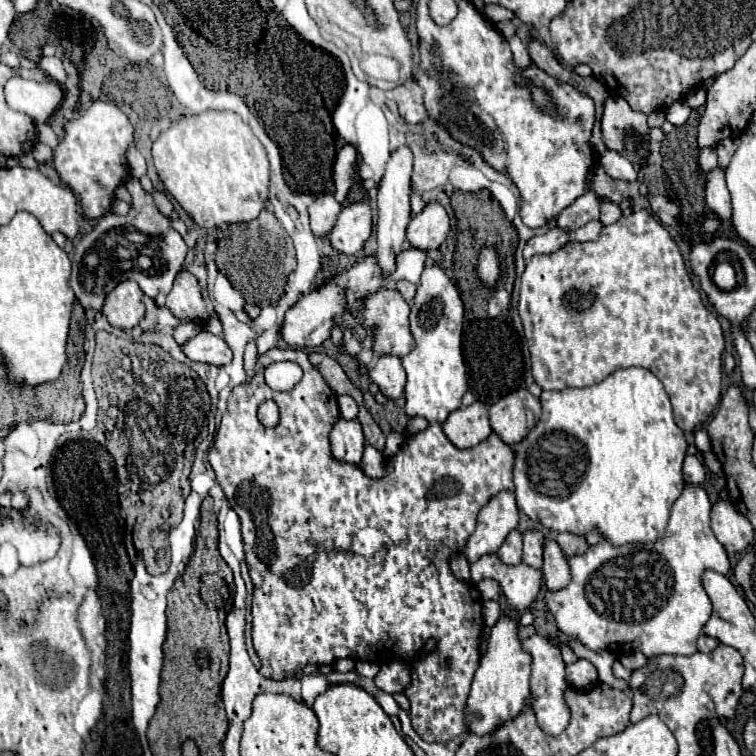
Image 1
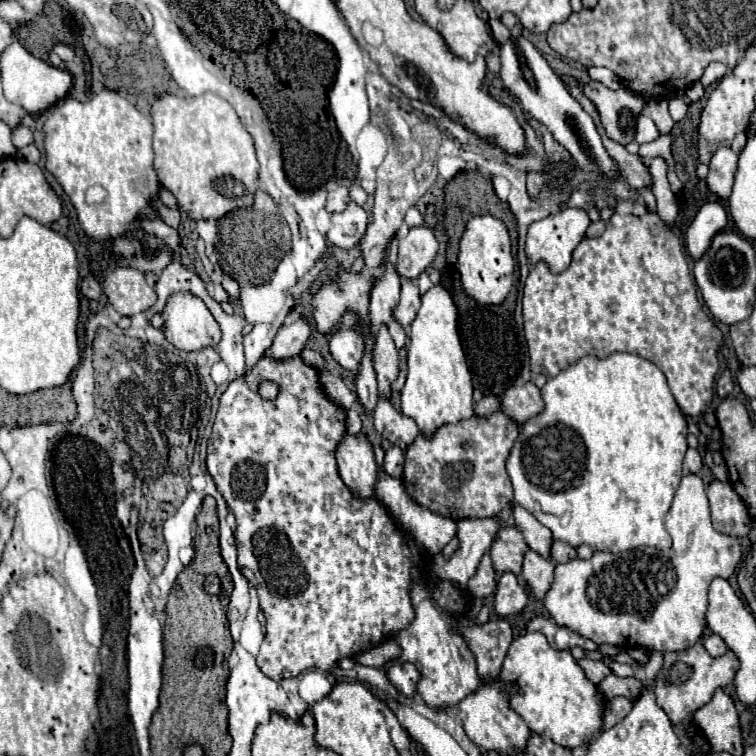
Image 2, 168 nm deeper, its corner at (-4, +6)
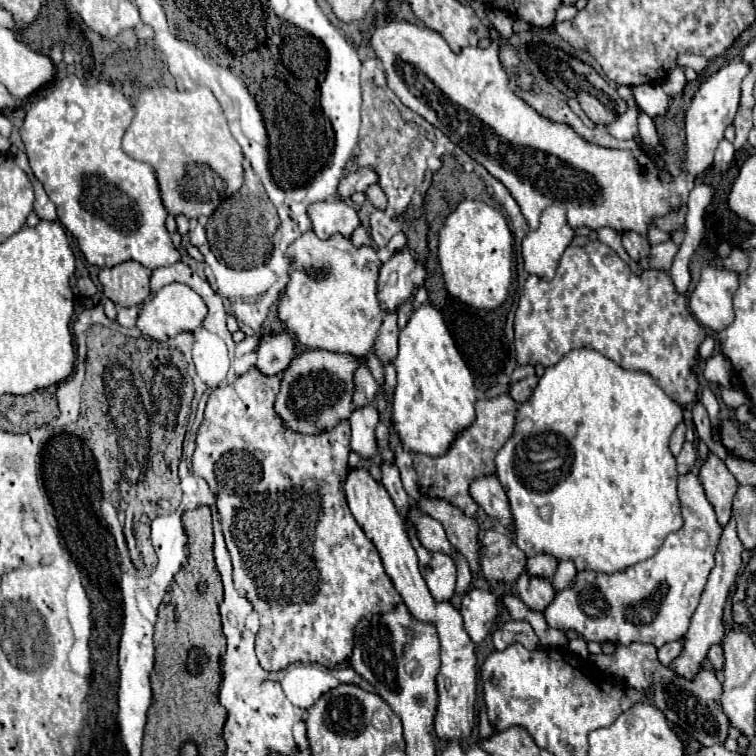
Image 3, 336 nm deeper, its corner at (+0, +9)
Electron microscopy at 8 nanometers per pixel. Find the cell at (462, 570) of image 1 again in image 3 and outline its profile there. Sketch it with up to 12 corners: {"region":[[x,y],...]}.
{"region":[[420,499],[450,545],[480,571],[478,523],[440,499]]}

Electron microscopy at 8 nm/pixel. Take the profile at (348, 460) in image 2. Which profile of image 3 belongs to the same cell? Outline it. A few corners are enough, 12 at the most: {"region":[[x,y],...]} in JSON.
{"region":[[348,469],[346,499],[416,621],[440,637],[440,739],[468,737],[476,649],[436,601],[386,487]]}

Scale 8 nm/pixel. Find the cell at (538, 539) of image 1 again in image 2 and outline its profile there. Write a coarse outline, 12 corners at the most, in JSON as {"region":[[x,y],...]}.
{"region":[[528,550],[520,576],[536,600],[554,580],[554,564]]}

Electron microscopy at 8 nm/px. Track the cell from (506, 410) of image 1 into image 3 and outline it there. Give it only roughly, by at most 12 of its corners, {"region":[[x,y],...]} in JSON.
{"region":[[536,375],[520,379],[510,387],[510,397],[518,405],[532,397],[538,385]]}

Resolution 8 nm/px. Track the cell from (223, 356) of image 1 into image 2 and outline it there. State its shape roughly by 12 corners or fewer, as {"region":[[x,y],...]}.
{"region":[[190,292],[172,294],[162,332],[178,350],[220,342],[212,312]]}

